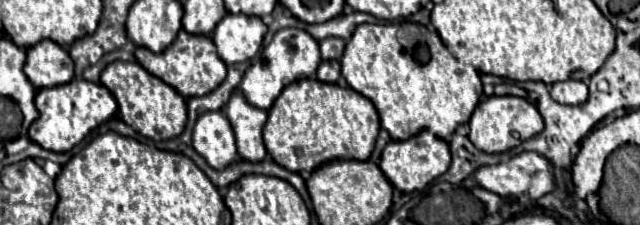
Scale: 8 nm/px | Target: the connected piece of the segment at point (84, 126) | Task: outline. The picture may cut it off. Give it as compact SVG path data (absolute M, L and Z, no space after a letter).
M81 78L71 80L63 86L53 86L39 90L35 96L35 106L39 110L39 118L29 128L29 138L53 152L69 152L75 144L79 144L93 128L111 120L117 114L117 100L105 86L93 84Z

